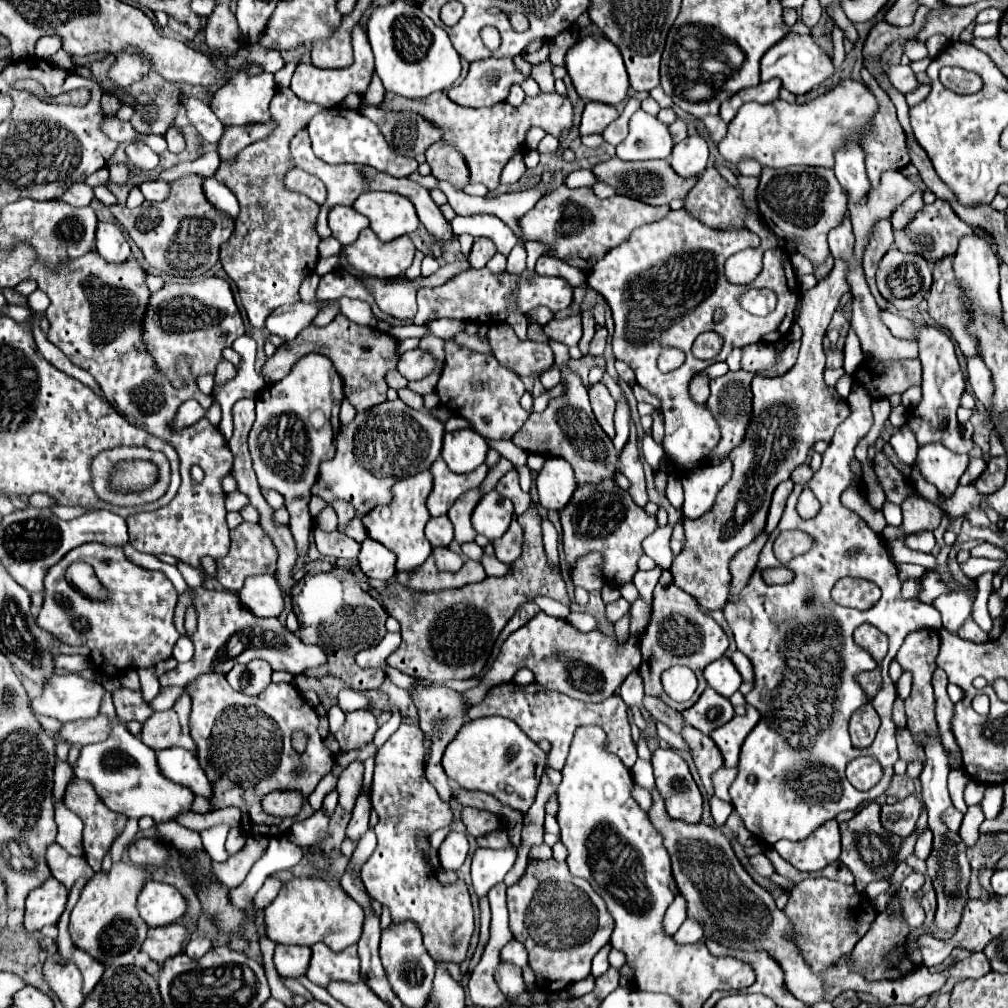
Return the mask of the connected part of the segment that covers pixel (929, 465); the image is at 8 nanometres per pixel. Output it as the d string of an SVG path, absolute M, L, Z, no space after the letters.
M931 443L919 447L915 465L919 467L921 477L933 483L943 497L953 497L959 479L969 465L969 457L953 453L941 443Z

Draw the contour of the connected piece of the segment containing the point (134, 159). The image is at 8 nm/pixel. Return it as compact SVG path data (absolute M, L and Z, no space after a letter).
M145 143L127 145L127 159L131 169L137 169L137 171L153 171L159 165L157 153Z

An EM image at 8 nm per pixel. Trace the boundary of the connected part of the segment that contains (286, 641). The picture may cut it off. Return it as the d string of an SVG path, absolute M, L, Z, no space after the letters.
M199 587L195 591L193 607L195 607L198 622L197 631L191 635L191 641L195 645L195 655L191 661L179 663L173 671L167 671L165 675L161 675L159 677L161 687L169 687L169 685L185 687L189 681L209 671L229 673L237 661L249 663L251 659L263 659L275 671L289 671L291 675L303 675L307 669L321 667L327 663L327 655L321 647L305 645L295 633L283 627L279 619L261 619L261 617L255 617L251 611L245 611L239 597L235 597L229 591Z

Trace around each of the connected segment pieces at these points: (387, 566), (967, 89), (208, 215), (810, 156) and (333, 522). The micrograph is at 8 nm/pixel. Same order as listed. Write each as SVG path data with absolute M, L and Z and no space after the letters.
M365 539L361 543L361 551L357 555L357 561L359 561L361 571L371 579L391 581L397 573L393 553L389 553L387 547L383 547L381 543L377 543L373 539Z
M943 67L941 69L941 83L955 93L975 93L983 83L981 77L957 67Z
M199 175L181 177L171 183L171 193L161 203L145 201L137 209L121 205L111 207L113 215L143 251L147 263L171 277L197 277L209 271L219 259L221 243L225 243L233 233L233 219L223 211L217 211L217 207L205 199L201 183L203 179Z
M843 79L833 91L805 105L789 105L783 99L767 105L745 103L729 123L727 137L719 143L719 153L733 165L743 159L753 159L761 167L771 169L791 165L833 167L833 155L845 143L845 137L859 143L859 131L871 123L875 111L875 97L861 81L853 79Z
M327 505L327 507L317 515L315 525L317 525L319 529L327 531L327 533L331 533L331 531L335 531L335 529L337 529L337 513L333 511L333 507L331 507L331 505Z

